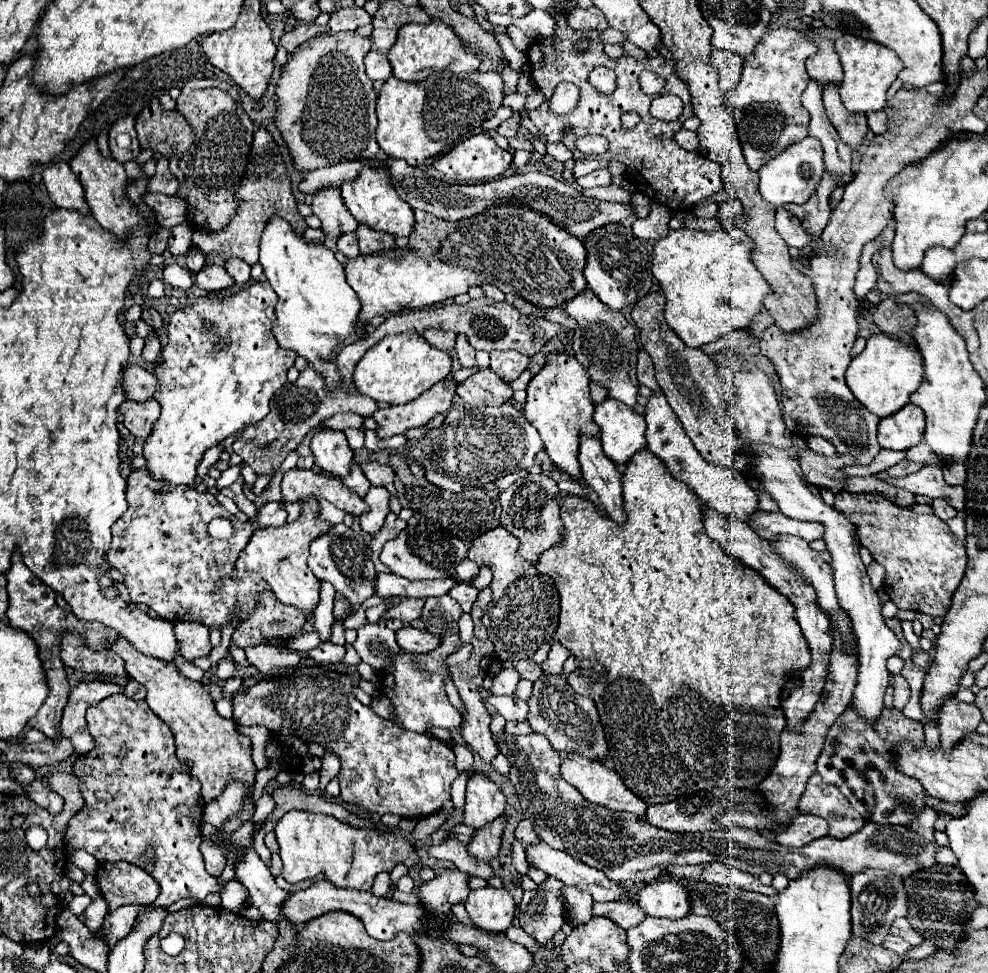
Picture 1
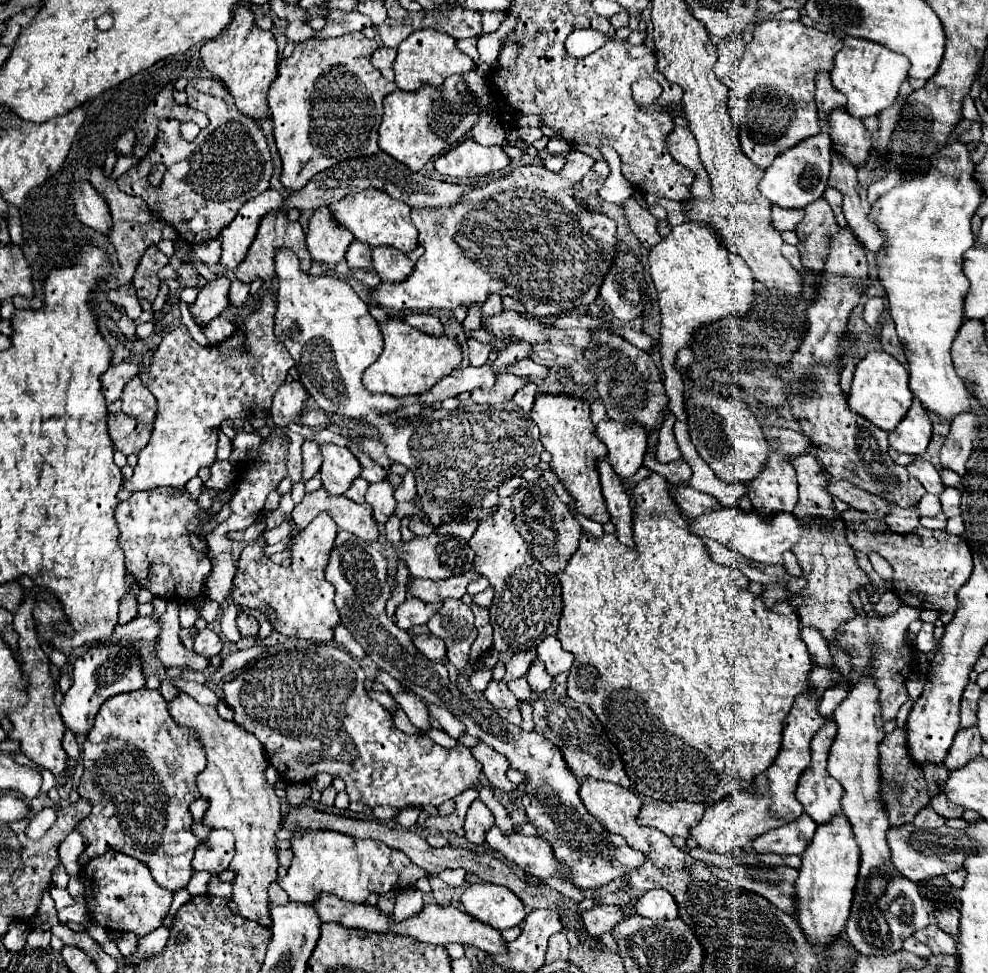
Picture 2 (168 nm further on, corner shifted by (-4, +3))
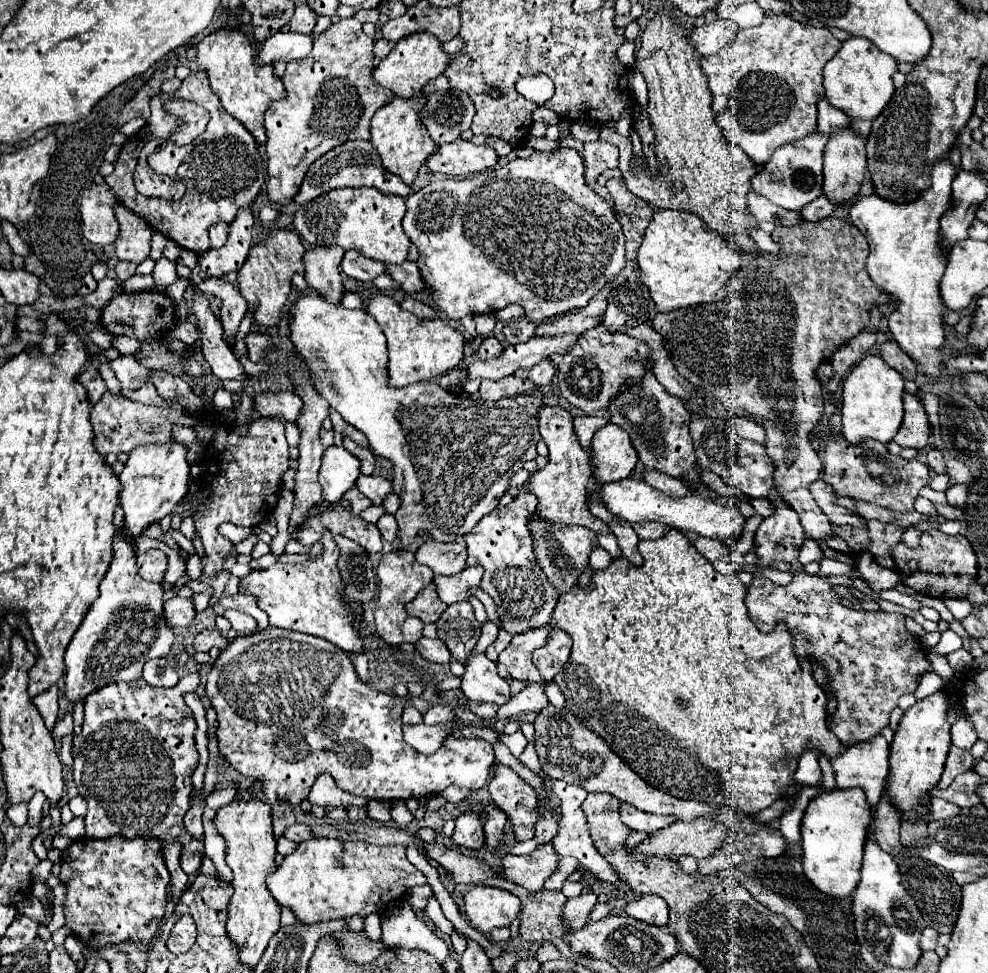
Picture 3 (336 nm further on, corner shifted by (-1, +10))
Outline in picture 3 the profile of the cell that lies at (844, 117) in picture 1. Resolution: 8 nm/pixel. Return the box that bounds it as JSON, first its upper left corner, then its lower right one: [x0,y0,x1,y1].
[823,126,867,202]

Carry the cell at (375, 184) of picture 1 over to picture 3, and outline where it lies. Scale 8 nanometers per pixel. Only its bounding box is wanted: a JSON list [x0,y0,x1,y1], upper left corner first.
[293,188,411,264]

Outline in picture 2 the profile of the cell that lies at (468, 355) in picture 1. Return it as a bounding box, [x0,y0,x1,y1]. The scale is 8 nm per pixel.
[468,337,492,367]

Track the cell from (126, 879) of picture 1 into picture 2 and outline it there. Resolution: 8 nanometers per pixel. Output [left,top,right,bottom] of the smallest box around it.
[78,849,174,937]

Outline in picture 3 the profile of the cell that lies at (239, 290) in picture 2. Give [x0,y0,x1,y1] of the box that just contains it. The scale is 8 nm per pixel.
[197,278,249,338]

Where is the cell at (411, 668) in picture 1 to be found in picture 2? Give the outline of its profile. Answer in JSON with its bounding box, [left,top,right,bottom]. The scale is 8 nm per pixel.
[428,705,464,739]

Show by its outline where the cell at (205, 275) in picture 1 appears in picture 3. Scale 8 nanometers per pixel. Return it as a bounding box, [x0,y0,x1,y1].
[191,288,245,380]

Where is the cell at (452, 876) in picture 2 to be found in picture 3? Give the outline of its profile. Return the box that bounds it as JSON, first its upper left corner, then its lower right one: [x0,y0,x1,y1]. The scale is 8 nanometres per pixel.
[267,838,427,924]

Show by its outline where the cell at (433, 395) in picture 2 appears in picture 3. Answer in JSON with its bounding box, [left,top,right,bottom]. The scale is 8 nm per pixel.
[465,334,579,380]

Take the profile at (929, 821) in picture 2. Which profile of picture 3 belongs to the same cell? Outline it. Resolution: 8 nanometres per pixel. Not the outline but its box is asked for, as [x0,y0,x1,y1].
[931,798,961,820]

